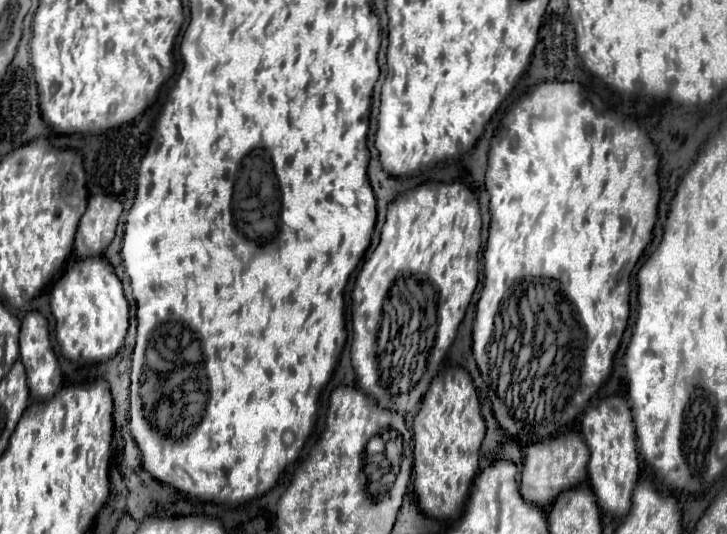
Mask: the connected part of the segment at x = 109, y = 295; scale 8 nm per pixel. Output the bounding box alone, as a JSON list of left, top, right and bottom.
[50,256,130,364]

